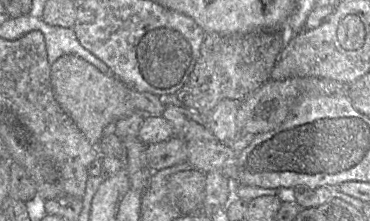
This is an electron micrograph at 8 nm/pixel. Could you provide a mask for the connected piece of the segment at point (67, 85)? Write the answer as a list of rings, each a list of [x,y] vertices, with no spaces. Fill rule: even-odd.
[[[62,55],[52,63],[50,69],[56,101],[91,144],[98,146],[108,124],[136,112],[131,88],[114,75],[105,75],[81,57]]]

